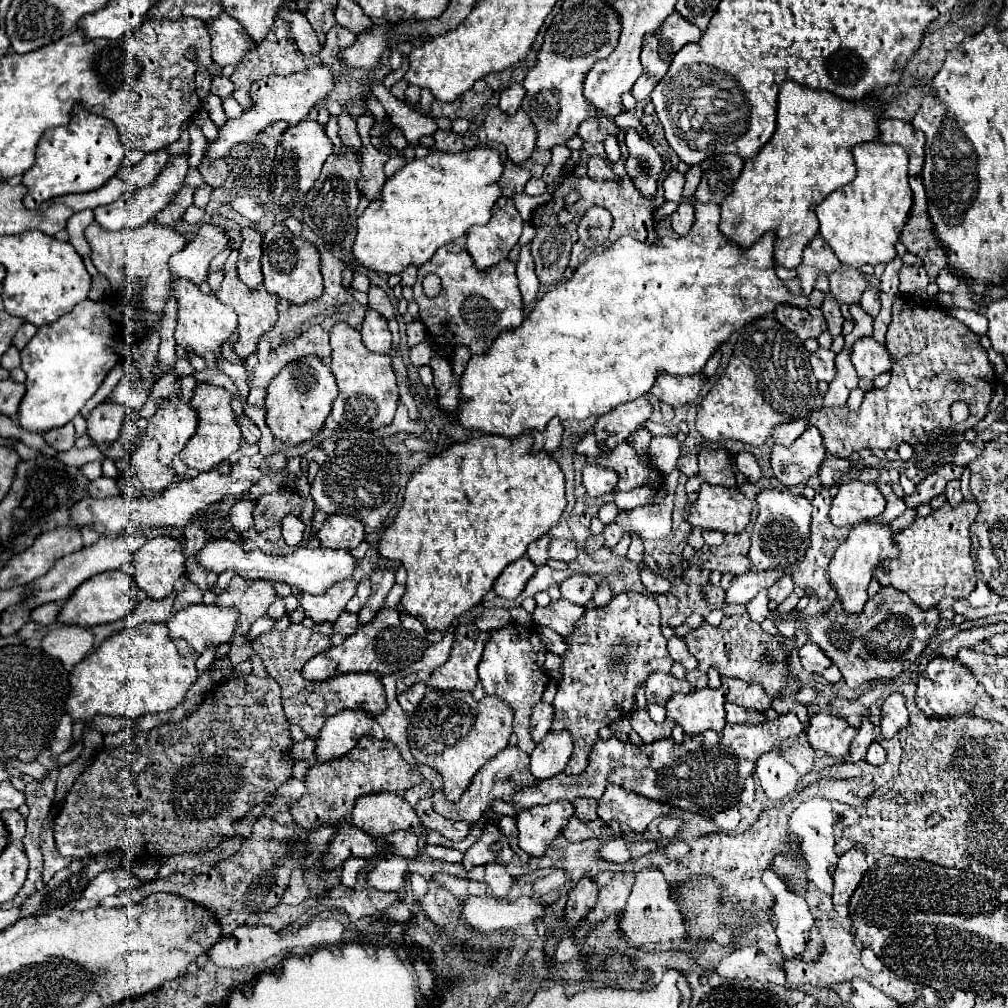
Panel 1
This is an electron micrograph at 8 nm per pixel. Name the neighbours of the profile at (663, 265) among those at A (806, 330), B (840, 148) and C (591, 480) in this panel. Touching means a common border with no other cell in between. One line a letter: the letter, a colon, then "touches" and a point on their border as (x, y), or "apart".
A: touches (795, 306)
B: touches (751, 244)
C: apart

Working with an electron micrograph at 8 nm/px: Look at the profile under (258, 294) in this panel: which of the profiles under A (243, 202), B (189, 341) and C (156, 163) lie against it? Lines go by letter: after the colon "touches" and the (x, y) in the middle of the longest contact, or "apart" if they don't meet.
A: apart
B: touches (229, 307)
C: apart

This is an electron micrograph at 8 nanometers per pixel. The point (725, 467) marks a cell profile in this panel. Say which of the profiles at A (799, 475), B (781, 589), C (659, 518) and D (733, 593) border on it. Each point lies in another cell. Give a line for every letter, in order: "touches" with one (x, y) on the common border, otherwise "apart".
A: apart
B: apart
C: apart
D: apart

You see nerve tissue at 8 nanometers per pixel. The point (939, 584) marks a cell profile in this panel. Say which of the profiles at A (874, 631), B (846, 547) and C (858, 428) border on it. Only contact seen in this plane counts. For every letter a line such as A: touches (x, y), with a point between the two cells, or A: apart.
A: touches (909, 597)
B: touches (887, 558)
C: apart

